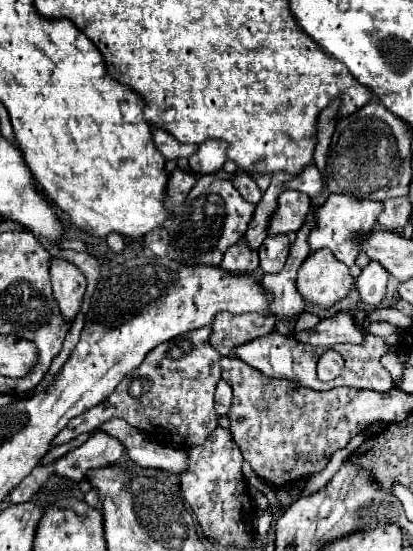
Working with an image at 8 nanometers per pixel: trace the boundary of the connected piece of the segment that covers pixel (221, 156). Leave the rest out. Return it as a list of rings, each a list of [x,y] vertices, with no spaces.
[[[209,140],[199,146],[197,154],[189,158],[189,166],[197,174],[215,174],[227,162],[227,144],[223,140]]]

